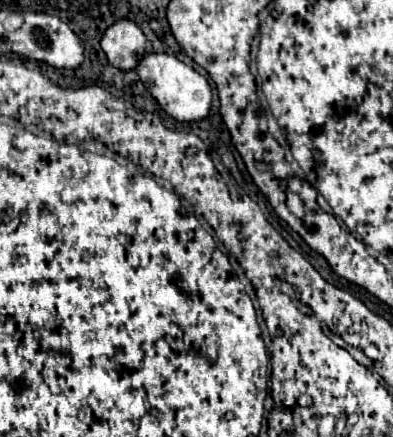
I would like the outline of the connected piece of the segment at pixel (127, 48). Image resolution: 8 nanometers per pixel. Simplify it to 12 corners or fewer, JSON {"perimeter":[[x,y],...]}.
{"perimeter":[[120,18],[100,46],[112,66],[132,70],[144,56],[146,36]]}

